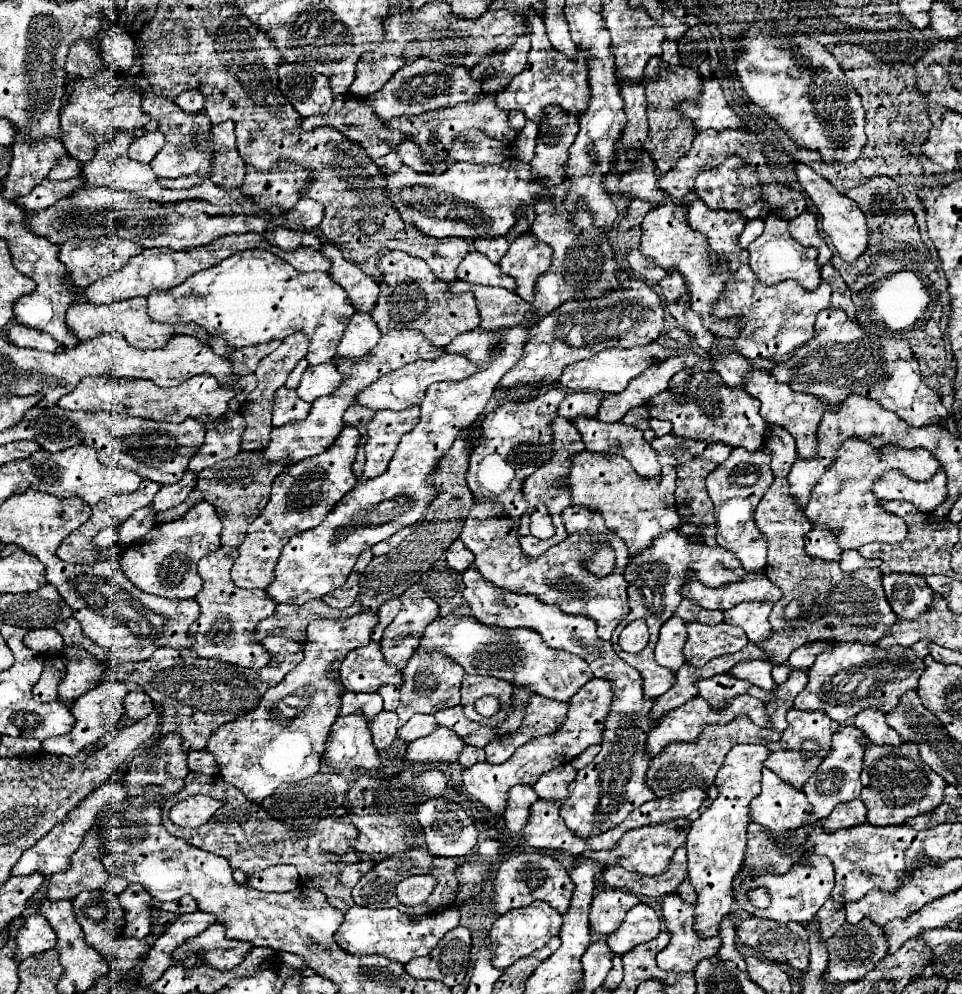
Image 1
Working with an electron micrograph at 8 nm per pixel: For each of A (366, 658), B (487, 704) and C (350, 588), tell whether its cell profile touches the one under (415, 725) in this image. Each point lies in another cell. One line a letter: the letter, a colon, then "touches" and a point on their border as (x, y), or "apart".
A: apart
B: apart
C: apart

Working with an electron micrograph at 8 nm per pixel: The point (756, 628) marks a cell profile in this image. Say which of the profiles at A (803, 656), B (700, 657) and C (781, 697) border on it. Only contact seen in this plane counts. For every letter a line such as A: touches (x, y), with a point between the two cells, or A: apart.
A: apart
B: touches (739, 627)
C: apart

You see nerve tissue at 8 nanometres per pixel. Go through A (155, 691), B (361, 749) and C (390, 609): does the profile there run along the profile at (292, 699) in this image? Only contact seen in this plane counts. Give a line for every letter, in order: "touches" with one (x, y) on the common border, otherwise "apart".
A: touches (259, 700)
B: touches (326, 741)
C: touches (374, 627)

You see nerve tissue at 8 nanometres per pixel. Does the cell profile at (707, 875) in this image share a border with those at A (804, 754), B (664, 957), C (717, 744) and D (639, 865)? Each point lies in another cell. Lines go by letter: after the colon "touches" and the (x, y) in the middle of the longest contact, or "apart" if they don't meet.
A: touches (768, 750)
B: touches (695, 928)
C: touches (727, 754)
D: touches (687, 833)

